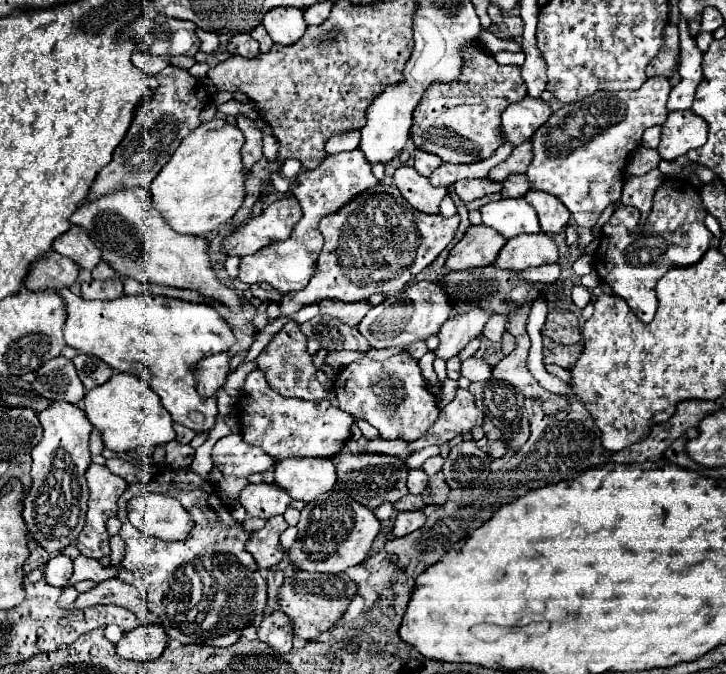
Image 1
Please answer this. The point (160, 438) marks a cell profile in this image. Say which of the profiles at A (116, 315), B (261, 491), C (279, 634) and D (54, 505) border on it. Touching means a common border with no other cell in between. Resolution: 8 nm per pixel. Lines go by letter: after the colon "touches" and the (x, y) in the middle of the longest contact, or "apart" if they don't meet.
A: touches (151, 388)
B: apart
C: apart
D: touches (85, 416)

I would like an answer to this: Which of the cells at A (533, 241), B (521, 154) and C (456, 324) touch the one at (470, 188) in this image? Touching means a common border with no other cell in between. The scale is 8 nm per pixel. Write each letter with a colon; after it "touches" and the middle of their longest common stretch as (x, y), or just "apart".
A: apart
B: touches (494, 180)
C: apart

